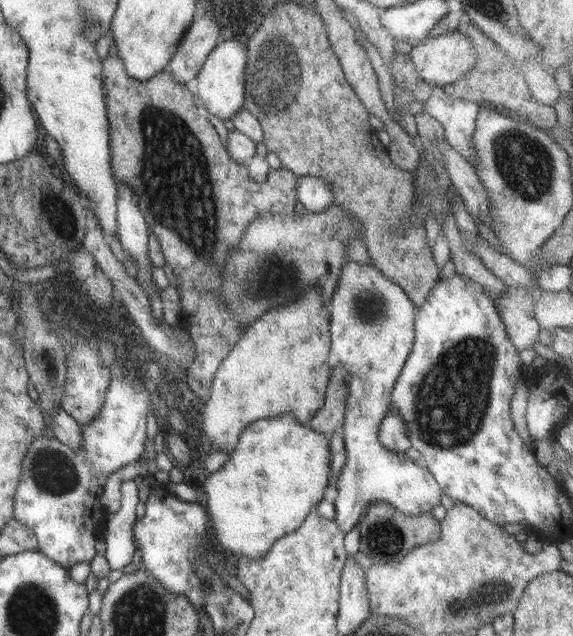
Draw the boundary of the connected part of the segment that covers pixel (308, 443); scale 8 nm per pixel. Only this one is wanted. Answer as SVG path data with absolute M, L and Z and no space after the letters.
M283 413L249 424L241 434L229 460L220 470L205 477L201 489L205 493L205 509L209 515L212 541L223 555L235 560L239 555L259 559L267 555L271 545L279 538L297 531L311 508L324 499L324 492L331 487L330 436L317 433L311 425L301 425L295 413Z

